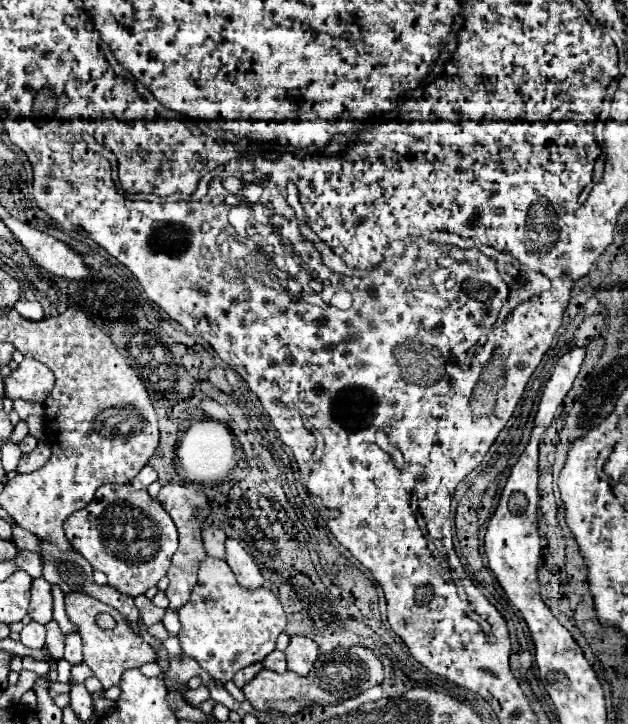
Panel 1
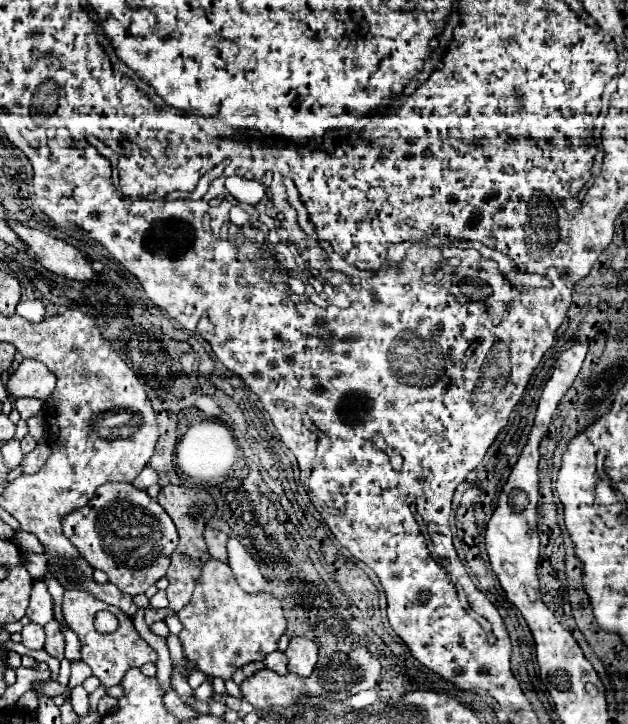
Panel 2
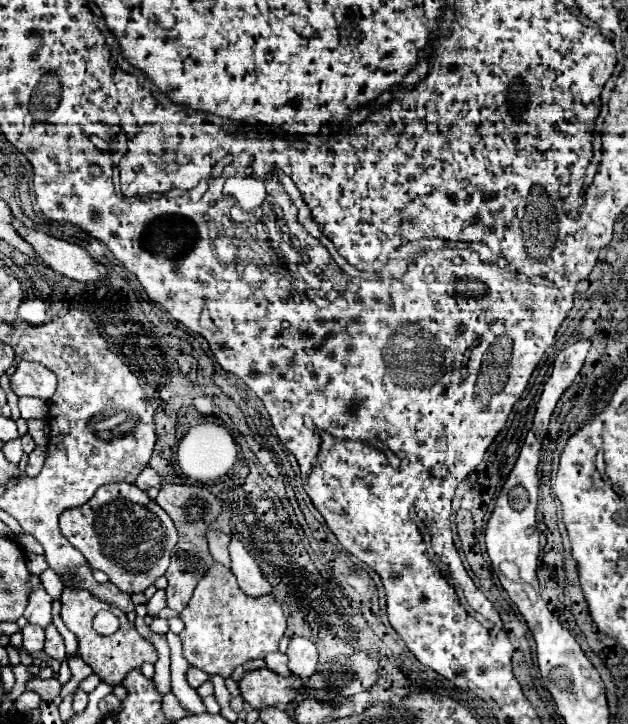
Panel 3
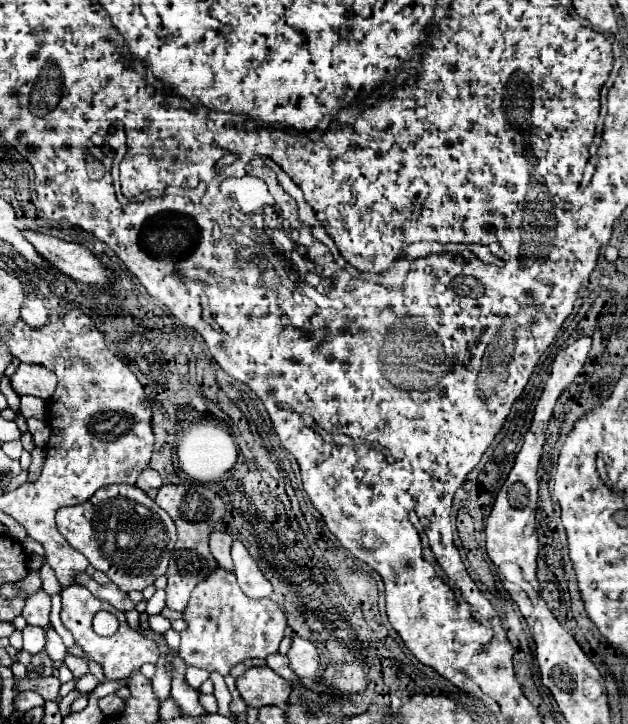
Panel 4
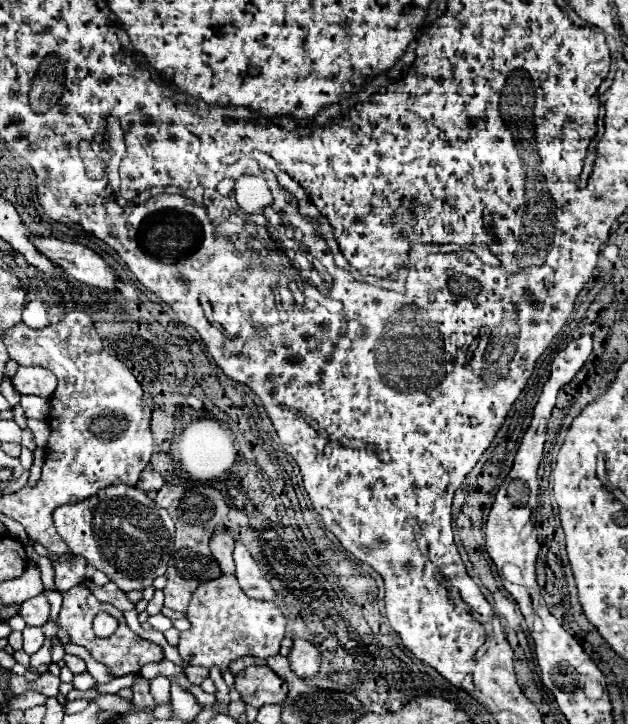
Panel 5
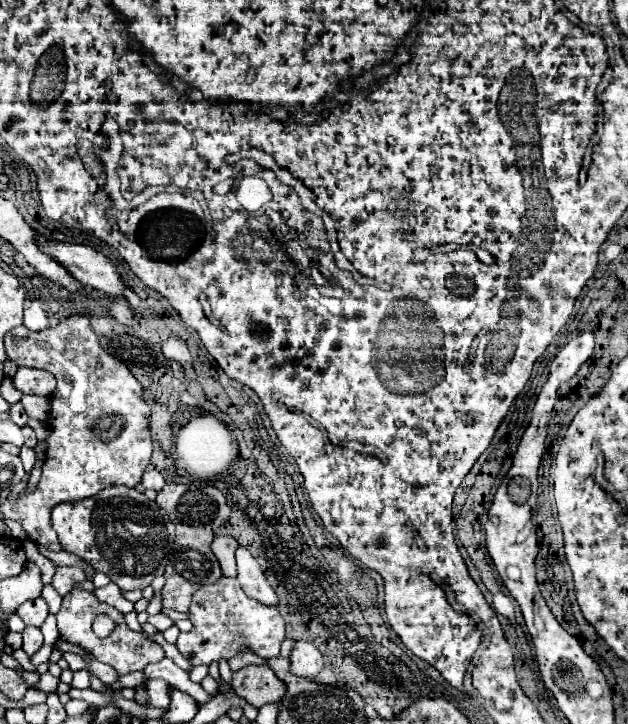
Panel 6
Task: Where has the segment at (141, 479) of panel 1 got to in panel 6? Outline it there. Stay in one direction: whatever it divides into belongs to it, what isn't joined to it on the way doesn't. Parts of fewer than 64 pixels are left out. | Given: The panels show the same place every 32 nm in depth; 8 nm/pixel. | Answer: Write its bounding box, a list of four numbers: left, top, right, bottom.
[142,468,166,492]

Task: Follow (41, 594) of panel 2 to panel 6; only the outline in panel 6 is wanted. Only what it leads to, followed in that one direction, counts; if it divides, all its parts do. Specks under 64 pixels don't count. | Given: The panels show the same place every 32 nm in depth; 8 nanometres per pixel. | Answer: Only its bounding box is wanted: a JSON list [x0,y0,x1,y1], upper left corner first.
[16,598,48,626]

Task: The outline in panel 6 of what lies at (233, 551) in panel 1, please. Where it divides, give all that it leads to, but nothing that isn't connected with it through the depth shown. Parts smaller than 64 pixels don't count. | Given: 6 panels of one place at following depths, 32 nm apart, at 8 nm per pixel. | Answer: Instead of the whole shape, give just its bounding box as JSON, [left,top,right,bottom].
[236,548,278,604]

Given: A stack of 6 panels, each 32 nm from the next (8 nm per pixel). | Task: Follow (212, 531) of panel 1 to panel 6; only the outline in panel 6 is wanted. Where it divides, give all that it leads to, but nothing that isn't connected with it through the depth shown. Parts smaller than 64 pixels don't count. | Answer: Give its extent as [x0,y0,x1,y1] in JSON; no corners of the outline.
[212,536,238,578]

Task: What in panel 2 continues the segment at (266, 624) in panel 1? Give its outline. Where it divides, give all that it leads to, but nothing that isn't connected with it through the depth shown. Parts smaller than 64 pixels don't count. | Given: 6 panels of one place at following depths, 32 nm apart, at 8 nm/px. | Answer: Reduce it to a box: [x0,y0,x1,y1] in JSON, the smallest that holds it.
[178,560,286,680]

